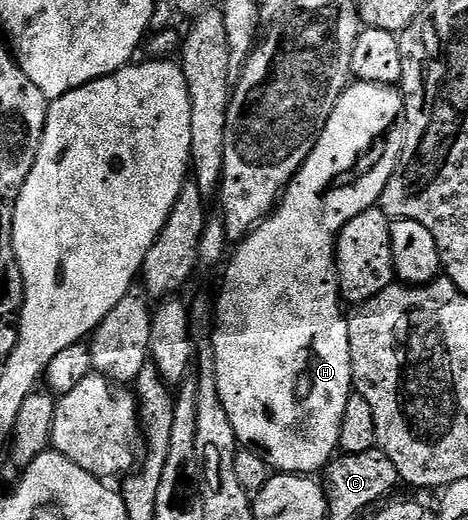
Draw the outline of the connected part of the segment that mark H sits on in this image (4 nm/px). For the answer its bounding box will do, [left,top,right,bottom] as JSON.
[211,83,405,473]

